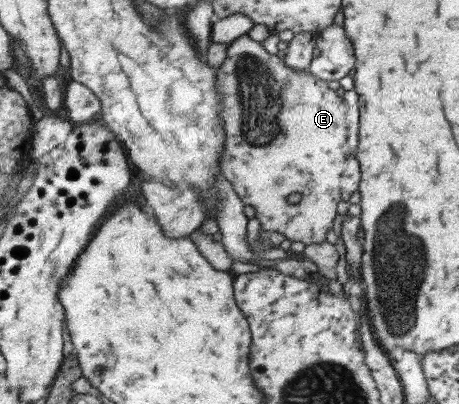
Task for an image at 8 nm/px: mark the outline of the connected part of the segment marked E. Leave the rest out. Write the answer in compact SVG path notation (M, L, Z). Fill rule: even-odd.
M248 35L240 36L239 39L235 39L228 44L226 59L216 70L216 85L222 100L222 107L218 116L220 116L222 129L225 133L224 147L218 160L220 172L231 182L244 206L253 206L255 208L255 218L260 222L262 228L270 233L281 232L289 243L292 241L299 241L305 244L325 242L327 232L331 230L333 220L335 220L335 216L338 214L337 204L341 202L342 186L339 186L339 184L342 184L341 174L343 174L343 168L347 166L347 152L350 150L350 148L347 148L348 122L346 121L346 112L348 106L343 101L342 92L329 88L327 84L328 81L317 78L308 69L299 71L289 68L285 63L281 62L277 55L268 53L262 43L255 42ZM293 192L299 192L302 196L301 200L296 204L290 204L287 201L287 196L293 194Z

